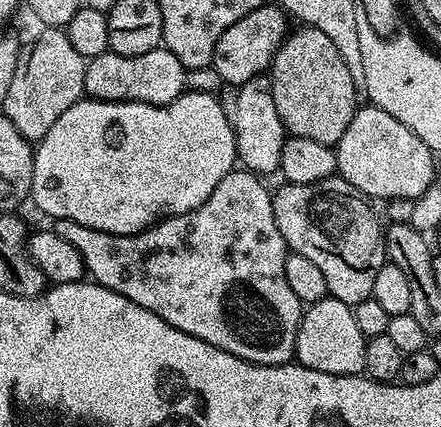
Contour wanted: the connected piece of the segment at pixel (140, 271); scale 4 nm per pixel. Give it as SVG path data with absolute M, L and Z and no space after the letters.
M241 167L234 168L232 173L228 173L221 180L219 187L215 187L215 191L211 191L211 195L198 209L187 211L178 217L167 217L164 221L158 221L156 225L141 233L132 233L131 235L104 233L103 231L95 231L91 227L83 227L83 223L75 223L71 219L54 220L51 228L60 237L67 239L67 243L71 243L71 247L75 247L79 251L79 255L83 255L86 274L98 285L131 299L131 303L139 303L139 307L159 315L159 319L171 323L171 327L183 331L187 335L195 335L195 339L203 339L203 343L211 343L211 347L219 347L239 359L250 361L256 365L283 365L294 360L303 306L299 299L295 299L291 286L287 284L287 275L283 275L287 246L283 235L279 235L279 227L275 223L273 193L270 190L265 190L265 185L261 181L264 180L258 174L248 172Z

